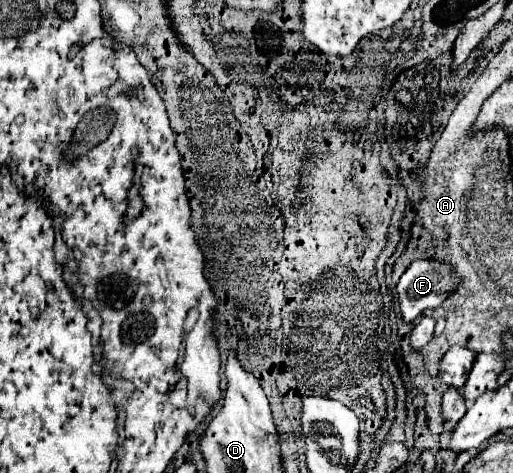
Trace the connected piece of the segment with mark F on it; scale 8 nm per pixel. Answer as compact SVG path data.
M433 259L413 261L413 263L409 265L409 269L401 275L401 281L399 281L399 285L397 285L403 319L405 319L407 323L411 323L411 321L415 321L425 309L439 307L447 297L451 297L451 295L459 289L459 283L461 283L461 281L463 281L463 277L457 277L457 275L455 275L455 269L453 269L449 263L433 261Z

